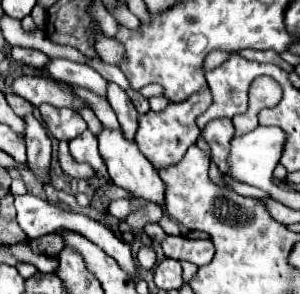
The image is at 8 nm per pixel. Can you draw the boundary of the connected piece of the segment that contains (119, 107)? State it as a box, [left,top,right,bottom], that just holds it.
[108,83,138,141]

